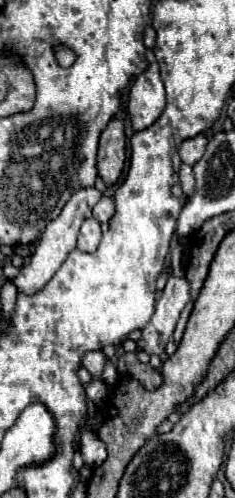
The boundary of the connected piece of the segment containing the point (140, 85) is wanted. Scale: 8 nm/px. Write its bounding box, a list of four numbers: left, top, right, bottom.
[127,49,165,131]

